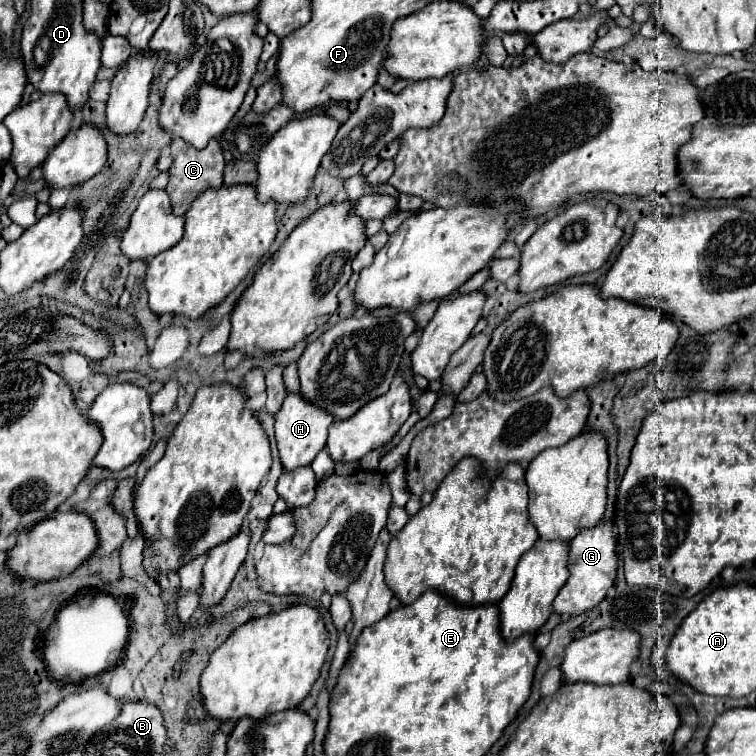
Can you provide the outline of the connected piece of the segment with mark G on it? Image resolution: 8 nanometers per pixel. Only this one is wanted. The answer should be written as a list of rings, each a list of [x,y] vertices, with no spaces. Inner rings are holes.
[[[599,522],[599,526],[593,526],[591,530],[583,530],[579,536],[575,536],[571,542],[571,558],[569,558],[569,580],[553,600],[553,610],[567,616],[577,616],[585,610],[595,608],[607,594],[607,590],[615,582],[617,574],[617,540],[613,534],[611,522]]]

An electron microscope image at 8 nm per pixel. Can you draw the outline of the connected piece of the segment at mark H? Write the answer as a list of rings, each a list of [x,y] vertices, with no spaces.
[[[289,392],[285,396],[281,410],[275,414],[275,440],[277,440],[279,456],[281,456],[285,470],[295,470],[299,466],[307,466],[313,462],[317,452],[325,446],[327,430],[331,422],[333,418],[325,410],[319,410],[317,406],[303,402],[303,394]]]

